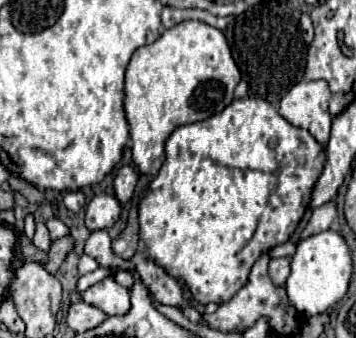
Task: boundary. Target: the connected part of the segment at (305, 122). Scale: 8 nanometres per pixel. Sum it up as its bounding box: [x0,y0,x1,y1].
[279,80,331,146]

